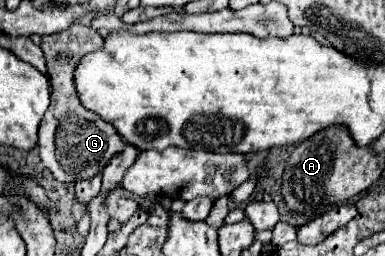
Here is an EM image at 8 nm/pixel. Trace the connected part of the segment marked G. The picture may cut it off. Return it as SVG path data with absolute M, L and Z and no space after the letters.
M78 22L68 26L64 32L44 36L40 44L52 78L52 104L46 110L44 120L40 124L38 148L44 166L52 172L52 176L58 182L88 180L96 174L102 174L104 168L108 166L108 160L112 160L112 156L124 150L124 140L116 134L112 124L104 122L98 114L86 110L80 104L78 92L72 82L72 72L76 68L76 62L84 54L100 48L100 44L104 44L102 36L90 26L82 26Z

